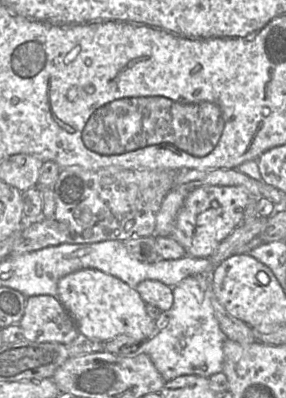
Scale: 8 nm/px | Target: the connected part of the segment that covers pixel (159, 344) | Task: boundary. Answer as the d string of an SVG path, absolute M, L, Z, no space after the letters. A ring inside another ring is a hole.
M212 272L189 276L173 288L173 306L169 310L169 323L139 347L147 354L166 382L183 375L207 377L222 372L223 343L226 339L214 315L206 289L211 286Z

